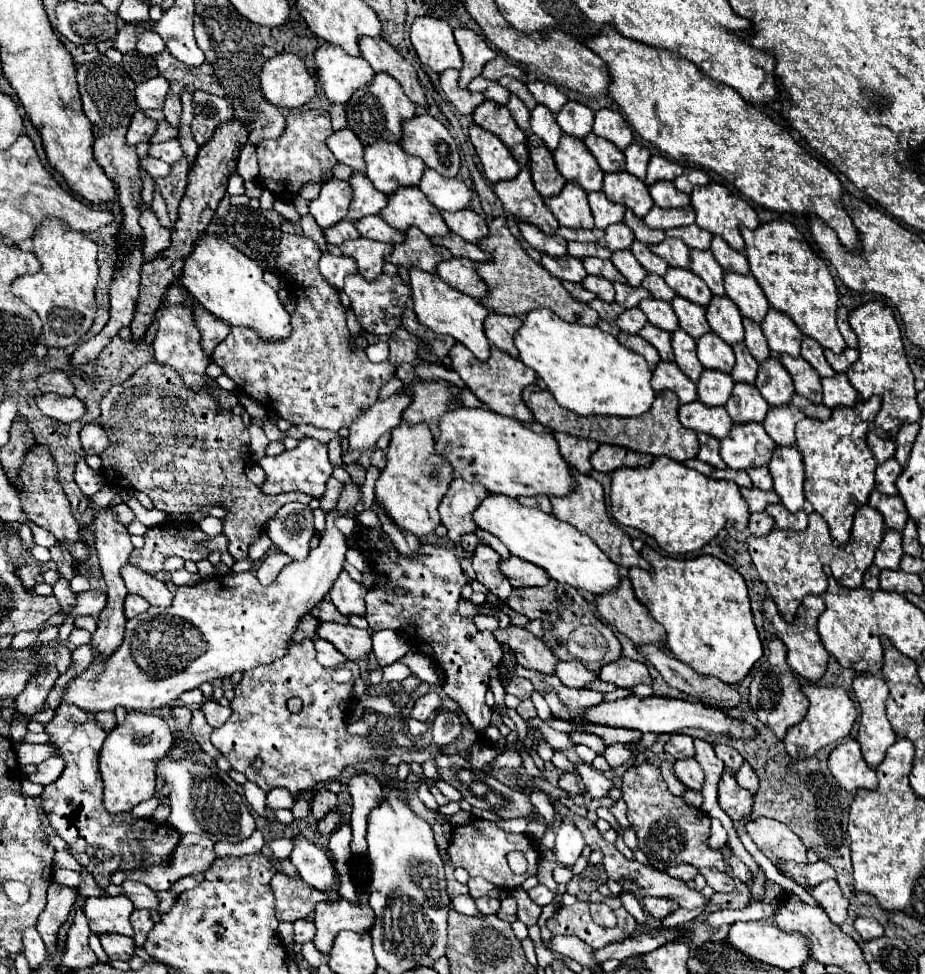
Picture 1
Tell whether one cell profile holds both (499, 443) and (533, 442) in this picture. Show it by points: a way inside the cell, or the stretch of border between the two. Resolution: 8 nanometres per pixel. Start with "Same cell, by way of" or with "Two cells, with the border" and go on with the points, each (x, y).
Same cell, by way of (529, 453)

